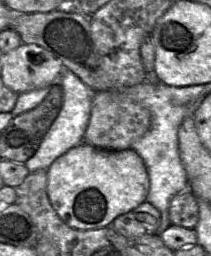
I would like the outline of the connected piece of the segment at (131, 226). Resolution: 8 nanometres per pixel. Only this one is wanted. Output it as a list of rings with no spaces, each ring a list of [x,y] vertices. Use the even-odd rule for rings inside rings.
[[[145,201],[133,210],[117,216],[112,225],[128,236],[154,235],[161,222],[160,212]]]

